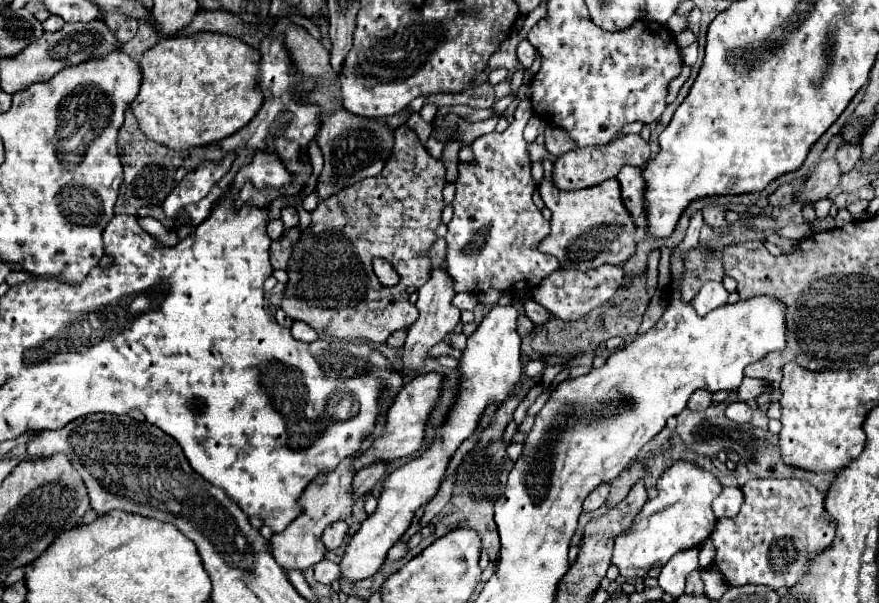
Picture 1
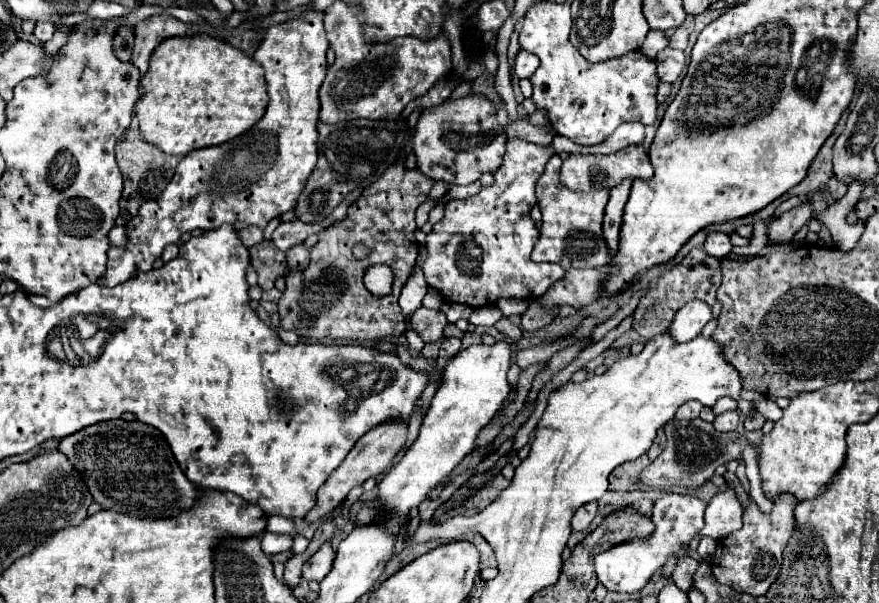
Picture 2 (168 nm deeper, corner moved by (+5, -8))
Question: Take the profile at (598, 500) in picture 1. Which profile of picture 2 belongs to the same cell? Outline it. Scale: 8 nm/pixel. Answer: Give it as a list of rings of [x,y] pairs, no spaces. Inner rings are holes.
[[[596,501],[582,505],[582,507],[576,511],[576,515],[572,517],[572,529],[574,529],[574,531],[586,531],[588,525],[592,523],[592,519],[596,517],[596,511],[598,511],[598,503],[596,503]]]

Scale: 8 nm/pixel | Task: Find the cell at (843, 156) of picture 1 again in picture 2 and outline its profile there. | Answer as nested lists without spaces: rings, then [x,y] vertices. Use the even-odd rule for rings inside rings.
[[[832,175],[830,181],[828,181],[828,193],[830,193],[834,199],[840,199],[840,197],[846,195],[846,191],[848,191],[846,181],[838,181],[836,175]]]

